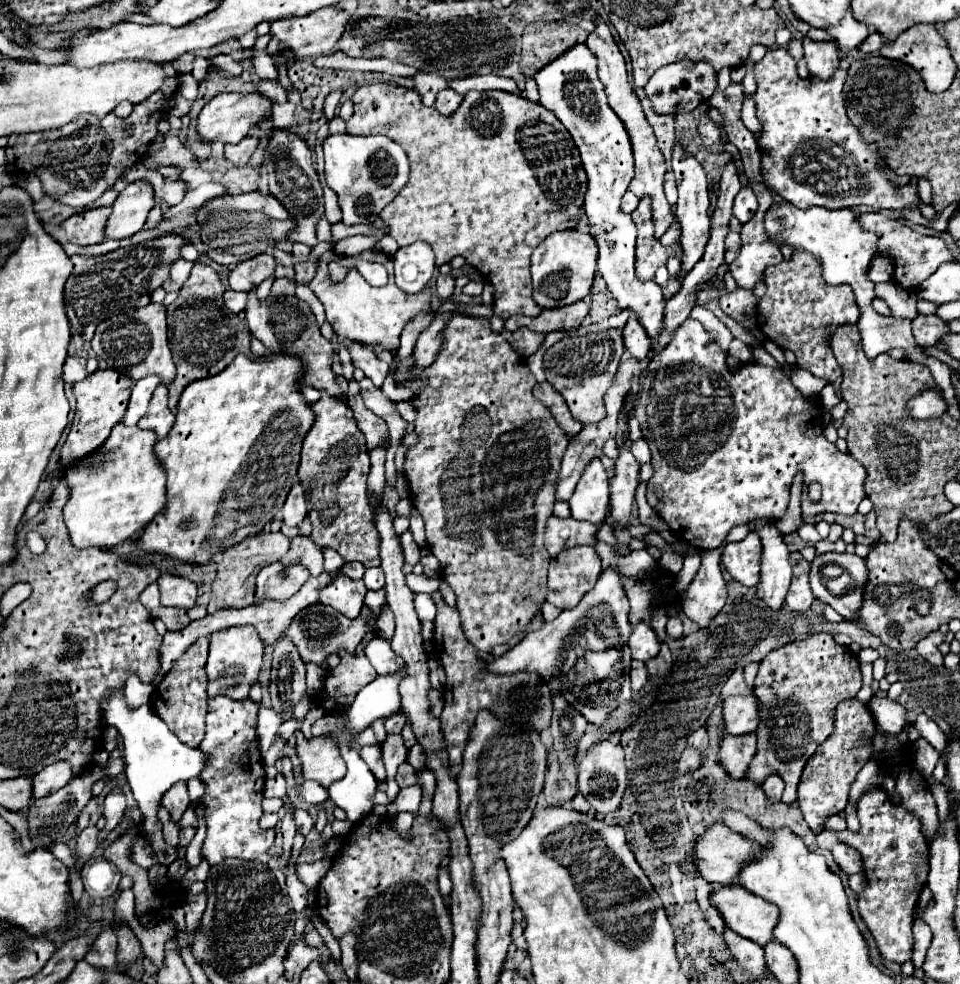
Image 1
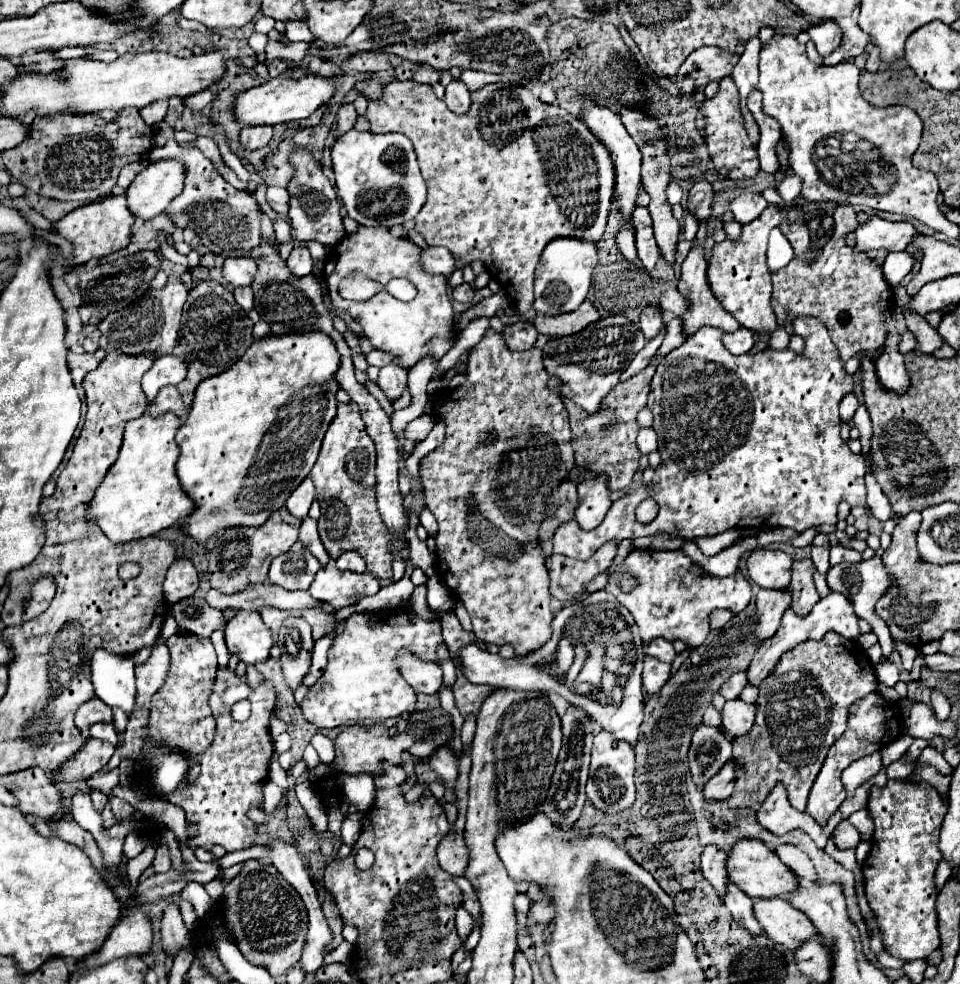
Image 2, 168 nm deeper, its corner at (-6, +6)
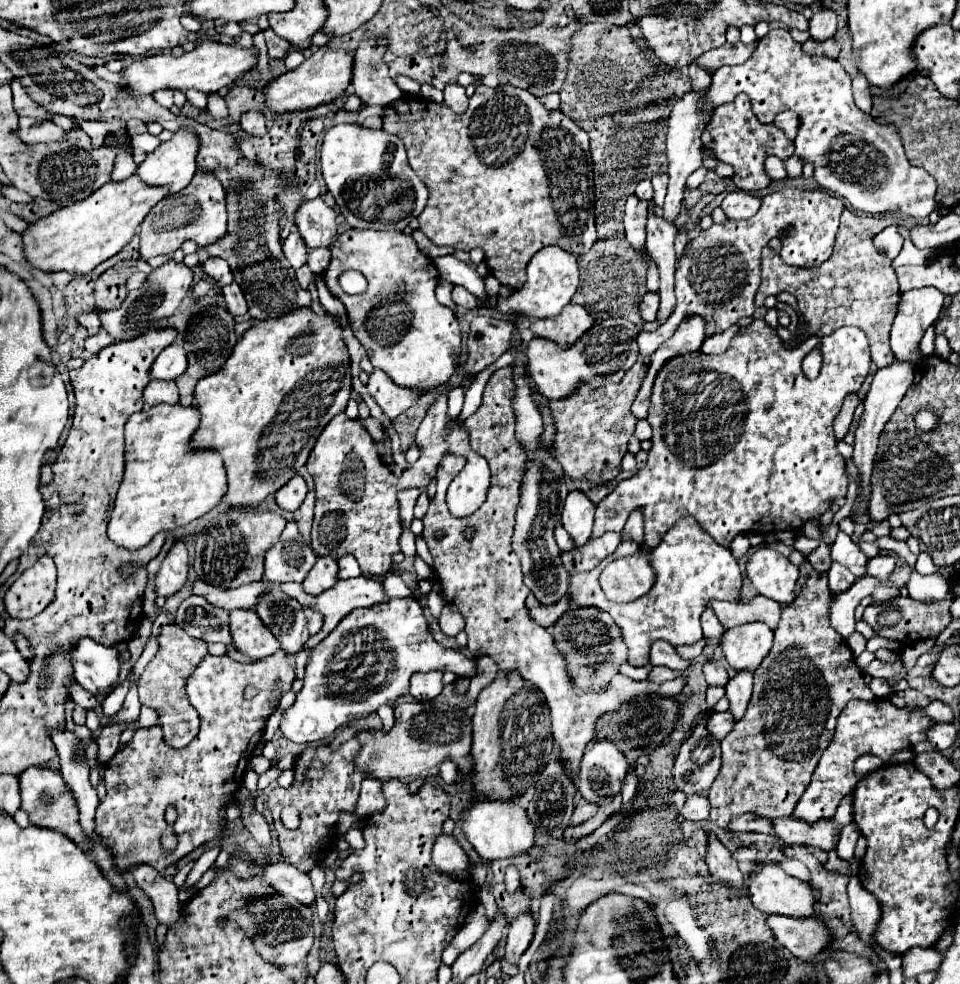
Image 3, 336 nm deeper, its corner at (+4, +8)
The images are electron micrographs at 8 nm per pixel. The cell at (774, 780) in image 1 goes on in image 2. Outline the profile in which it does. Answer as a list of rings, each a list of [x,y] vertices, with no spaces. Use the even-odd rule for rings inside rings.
[[[776,785],[768,793],[766,801],[758,809],[758,821],[762,827],[766,827],[768,831],[772,831],[776,835],[784,835],[792,829],[804,829],[816,841],[816,845],[820,849],[824,849],[824,845],[834,829],[834,827],[830,827],[830,823],[826,827],[820,827],[808,813],[794,811],[788,803],[784,785]]]

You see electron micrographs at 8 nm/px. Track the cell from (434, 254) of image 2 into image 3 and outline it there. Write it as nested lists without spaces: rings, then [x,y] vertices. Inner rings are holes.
[[[454,255],[438,257],[438,259],[434,259],[434,263],[436,263],[436,269],[440,271],[442,279],[446,279],[454,285],[462,285],[474,297],[478,297],[482,303],[488,301],[488,293],[486,293],[486,287],[484,287],[484,277],[478,275],[474,267],[470,267],[468,263],[458,261]]]

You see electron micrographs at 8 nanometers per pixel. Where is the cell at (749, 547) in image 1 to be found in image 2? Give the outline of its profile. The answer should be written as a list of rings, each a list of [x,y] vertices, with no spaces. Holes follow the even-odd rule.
[[[754,549],[746,565],[750,579],[764,589],[786,589],[790,585],[792,557],[784,551]]]

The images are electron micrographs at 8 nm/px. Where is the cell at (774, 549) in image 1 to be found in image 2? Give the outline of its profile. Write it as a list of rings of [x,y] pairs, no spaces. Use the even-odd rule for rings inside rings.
[[[760,589],[758,597],[756,597],[756,611],[758,611],[758,629],[756,629],[756,637],[760,641],[766,641],[768,637],[772,637],[780,625],[780,619],[784,615],[784,611],[790,607],[792,603],[792,591],[784,589]]]

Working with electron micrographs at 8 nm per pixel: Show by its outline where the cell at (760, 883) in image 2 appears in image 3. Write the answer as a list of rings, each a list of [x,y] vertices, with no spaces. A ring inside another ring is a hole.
[[[762,865],[762,871],[750,875],[748,893],[754,907],[768,915],[802,919],[816,913],[816,897],[812,895],[812,887],[786,875],[780,865]]]

